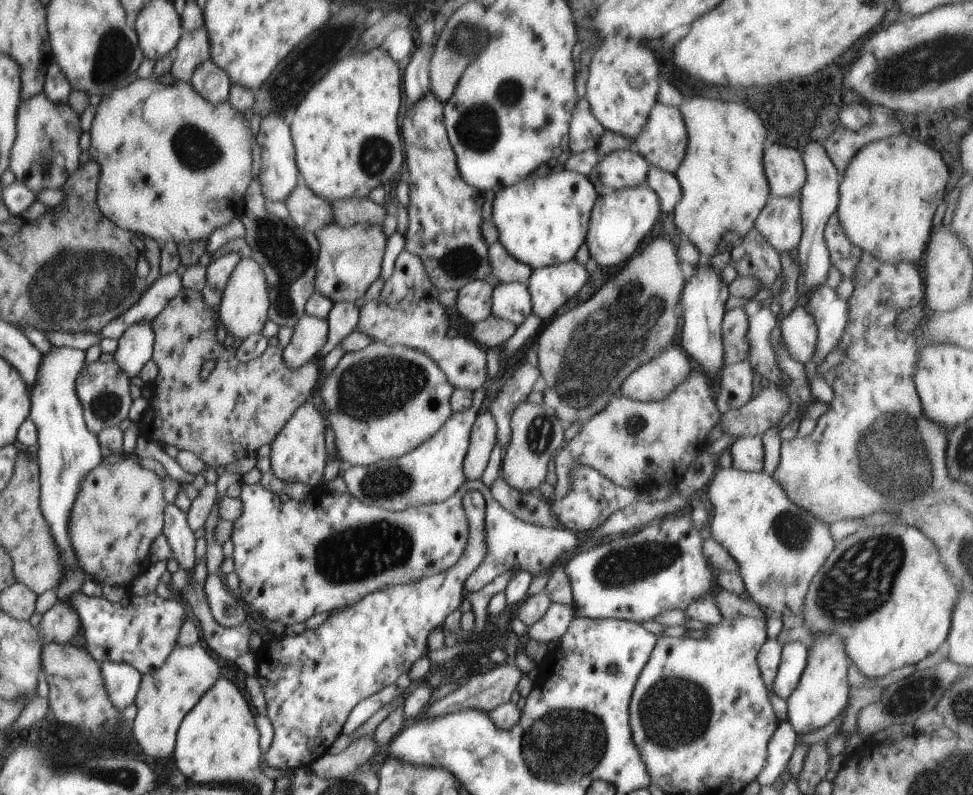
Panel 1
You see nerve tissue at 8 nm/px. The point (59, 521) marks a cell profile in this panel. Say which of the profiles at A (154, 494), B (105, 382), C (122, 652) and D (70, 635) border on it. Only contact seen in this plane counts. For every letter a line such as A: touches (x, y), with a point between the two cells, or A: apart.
A: touches (70, 516)
B: touches (81, 404)
C: touches (70, 596)
D: touches (65, 602)

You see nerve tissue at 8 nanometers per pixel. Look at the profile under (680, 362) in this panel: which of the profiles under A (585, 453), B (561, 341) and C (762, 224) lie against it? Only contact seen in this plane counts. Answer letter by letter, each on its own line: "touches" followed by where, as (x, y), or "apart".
A: touches (659, 399)
B: touches (638, 366)
C: apart

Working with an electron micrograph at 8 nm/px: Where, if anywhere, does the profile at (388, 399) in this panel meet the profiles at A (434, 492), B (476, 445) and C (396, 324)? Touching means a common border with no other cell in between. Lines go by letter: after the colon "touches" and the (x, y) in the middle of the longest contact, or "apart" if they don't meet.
A: touches (405, 453)
B: apart
C: touches (423, 352)

